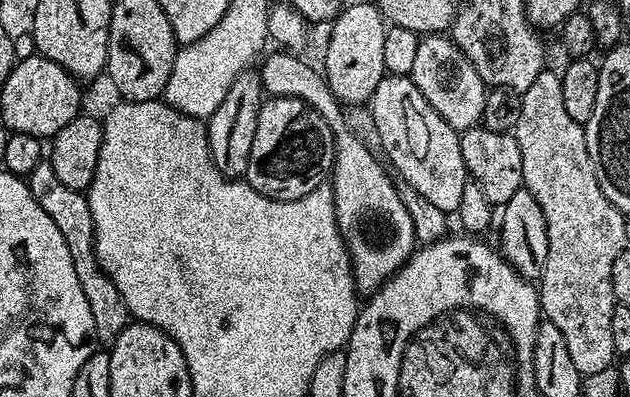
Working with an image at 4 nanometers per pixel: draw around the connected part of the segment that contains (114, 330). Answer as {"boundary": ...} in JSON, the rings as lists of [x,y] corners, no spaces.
{"boundary":[[[50,159],[40,160],[37,166],[33,166],[26,182],[31,188],[31,196],[57,222],[57,230],[65,237],[65,246],[69,246],[69,254],[73,254],[73,270],[77,270],[77,282],[81,282],[81,290],[85,290],[85,298],[89,301],[89,311],[93,314],[93,326],[95,327],[95,340],[107,340],[114,342],[117,334],[129,323],[129,313],[117,286],[110,276],[104,271],[98,257],[95,256],[95,227],[93,226],[93,214],[89,210],[89,202],[83,192],[69,190],[69,186],[63,185],[57,179]]]}

